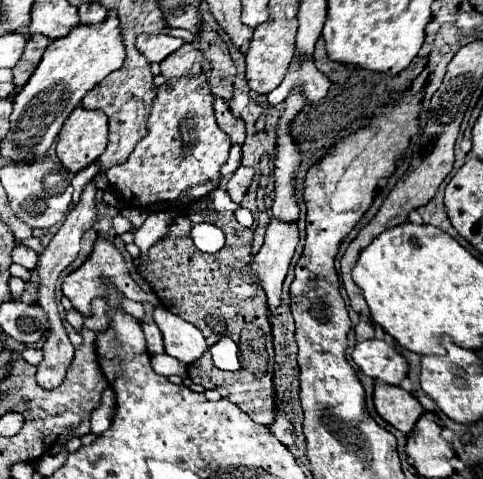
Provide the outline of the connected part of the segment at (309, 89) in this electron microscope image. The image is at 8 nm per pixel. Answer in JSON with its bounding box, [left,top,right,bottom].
[268,57,330,107]

